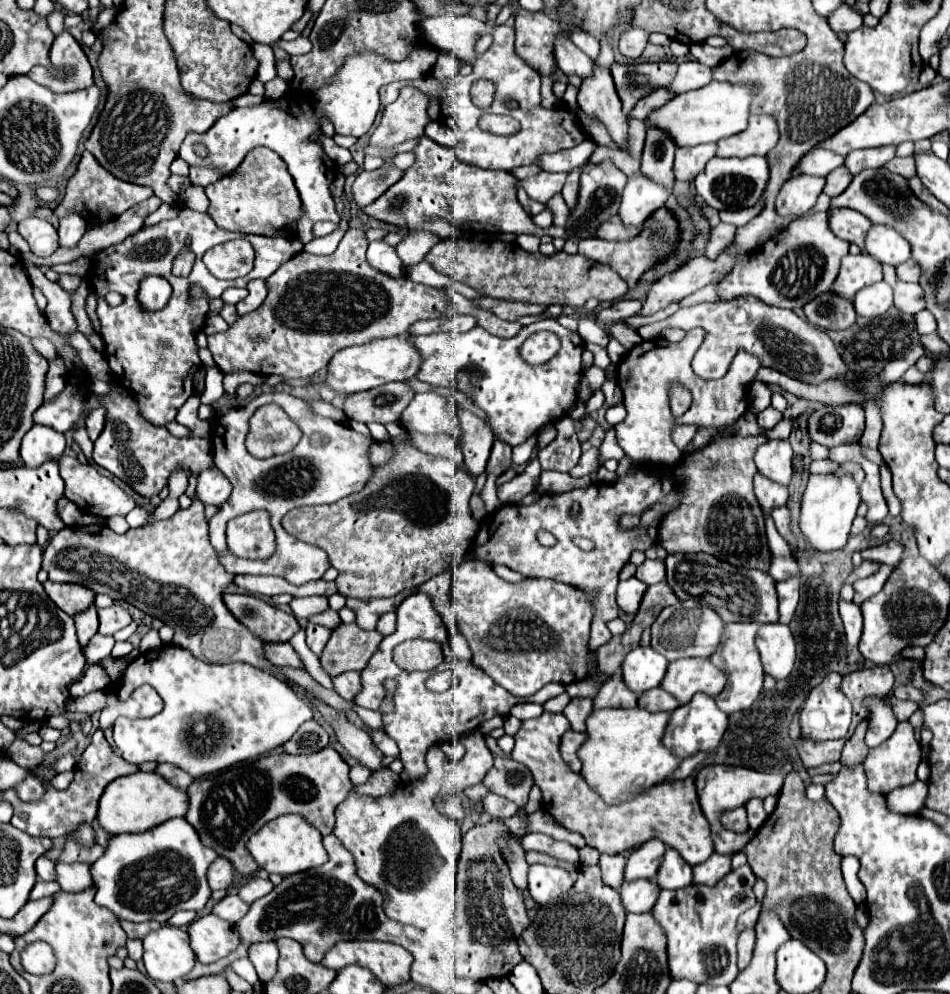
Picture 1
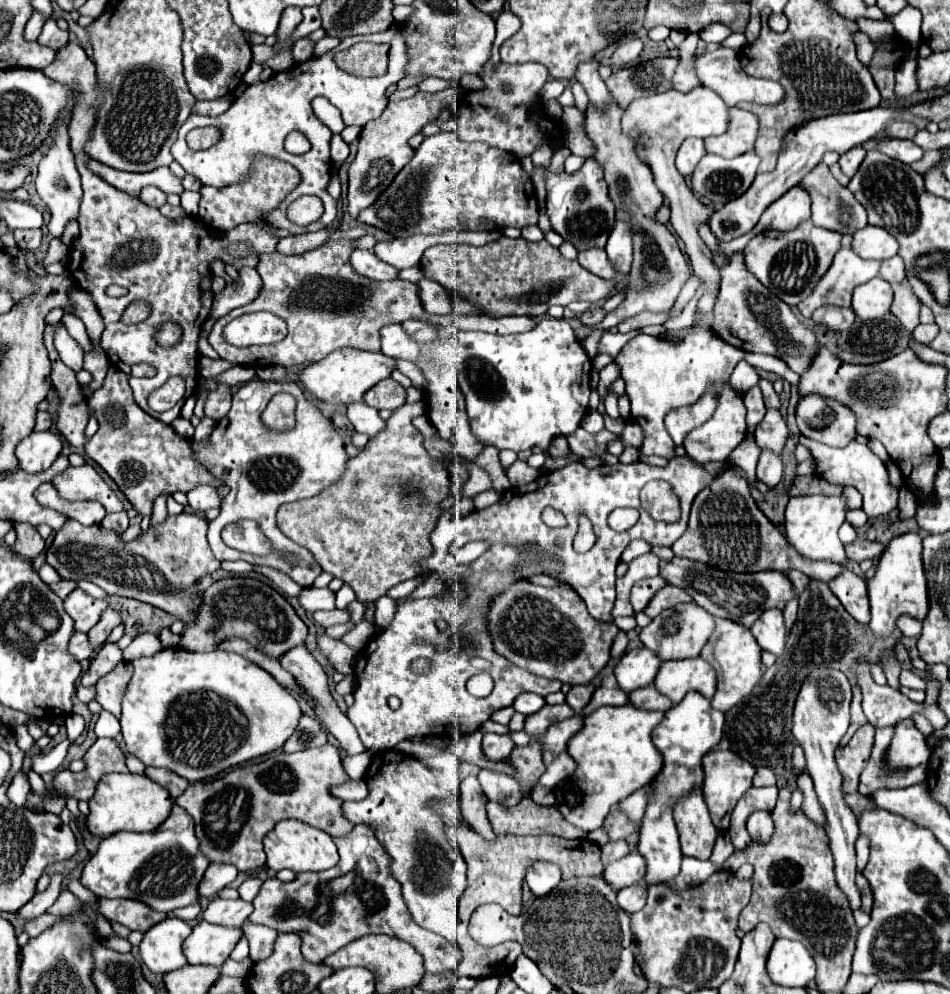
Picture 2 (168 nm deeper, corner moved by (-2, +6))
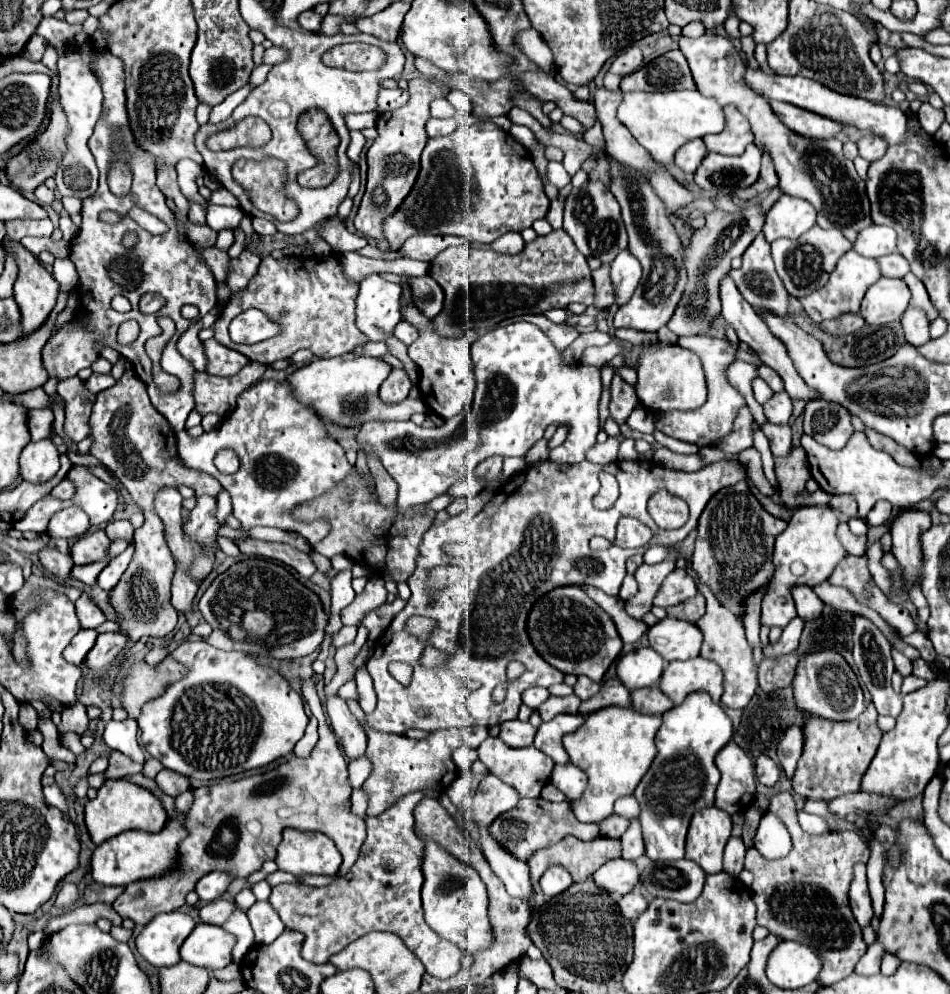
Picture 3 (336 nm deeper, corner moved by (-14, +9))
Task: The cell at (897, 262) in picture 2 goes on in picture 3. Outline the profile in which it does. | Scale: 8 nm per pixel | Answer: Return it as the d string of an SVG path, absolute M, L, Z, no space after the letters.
M897 252L879 258L879 266L881 266L881 274L887 278L903 278L909 272L909 262Z

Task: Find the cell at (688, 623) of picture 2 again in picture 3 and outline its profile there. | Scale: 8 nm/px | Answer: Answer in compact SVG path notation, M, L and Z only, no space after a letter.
M663 618L649 628L649 644L667 660L689 660L699 656L703 632L697 624L681 618Z

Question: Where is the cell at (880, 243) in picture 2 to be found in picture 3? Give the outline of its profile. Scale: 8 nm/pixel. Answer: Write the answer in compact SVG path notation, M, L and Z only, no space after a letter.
M871 224L867 230L861 230L853 248L867 258L881 258L885 254L897 252L897 234L889 226Z

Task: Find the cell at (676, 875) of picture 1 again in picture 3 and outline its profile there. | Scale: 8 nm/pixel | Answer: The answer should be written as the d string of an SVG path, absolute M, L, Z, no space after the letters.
M703 690L691 692L683 704L673 706L663 714L663 724L657 732L657 758L651 770L643 776L635 790L641 804L641 828L645 854L655 862L685 858L685 834L689 820L697 808L713 806L715 790L721 774L715 766L715 754L731 740L733 726L721 704L713 702Z

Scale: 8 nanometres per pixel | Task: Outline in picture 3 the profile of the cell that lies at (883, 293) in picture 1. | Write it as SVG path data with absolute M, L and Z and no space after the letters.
M879 278L873 286L869 286L863 302L861 316L867 324L883 326L901 318L909 304L911 292L903 280L897 278Z

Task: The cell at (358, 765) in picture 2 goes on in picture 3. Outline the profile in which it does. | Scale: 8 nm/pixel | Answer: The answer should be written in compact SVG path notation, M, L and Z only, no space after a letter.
M361 756L349 762L349 778L351 778L353 788L359 788L367 780L369 774L371 774L371 760L367 756Z

